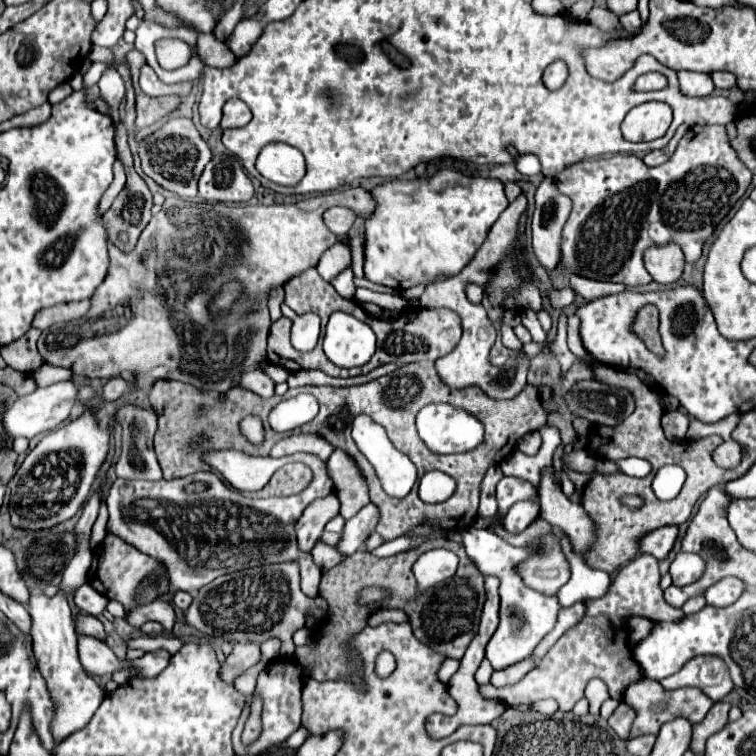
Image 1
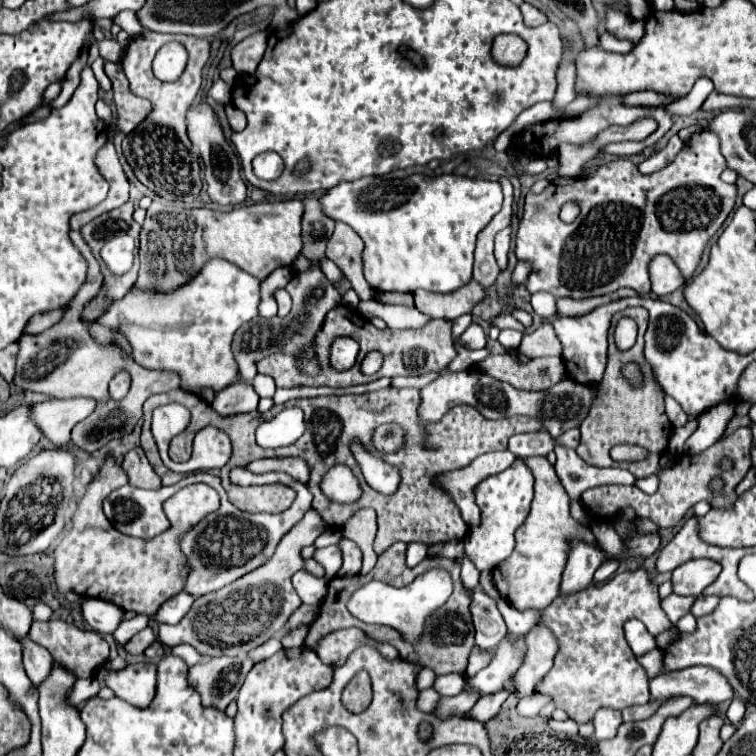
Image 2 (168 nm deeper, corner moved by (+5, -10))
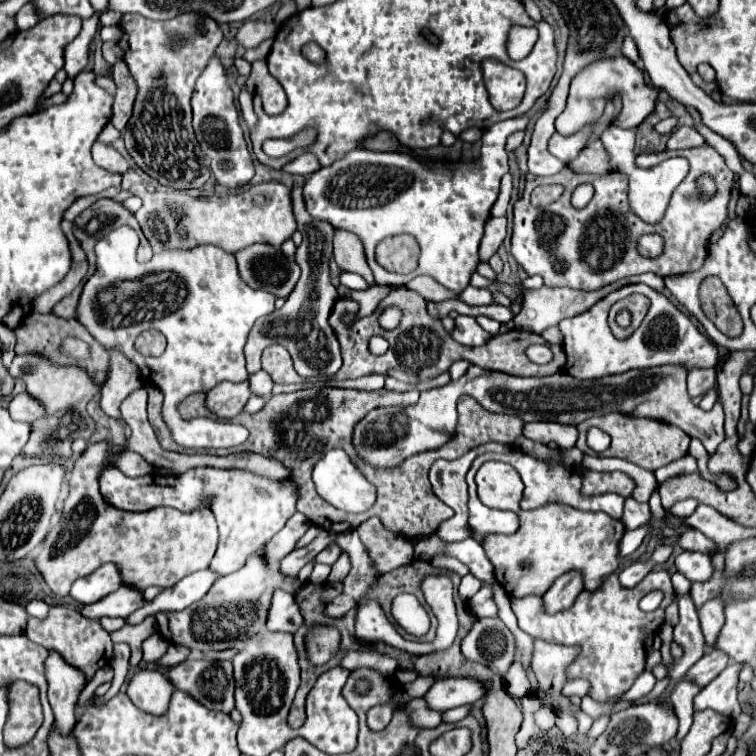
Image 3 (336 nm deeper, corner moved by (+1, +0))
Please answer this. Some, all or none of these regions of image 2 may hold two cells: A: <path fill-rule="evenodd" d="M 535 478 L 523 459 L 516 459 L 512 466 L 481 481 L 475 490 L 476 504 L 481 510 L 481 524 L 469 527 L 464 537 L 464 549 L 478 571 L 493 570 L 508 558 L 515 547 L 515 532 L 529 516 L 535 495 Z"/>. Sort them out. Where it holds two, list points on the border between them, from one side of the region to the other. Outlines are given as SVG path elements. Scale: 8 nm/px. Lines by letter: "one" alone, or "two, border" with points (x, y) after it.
A: one

